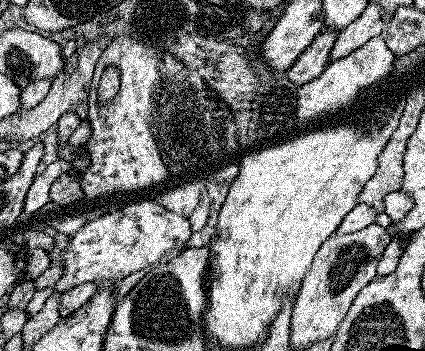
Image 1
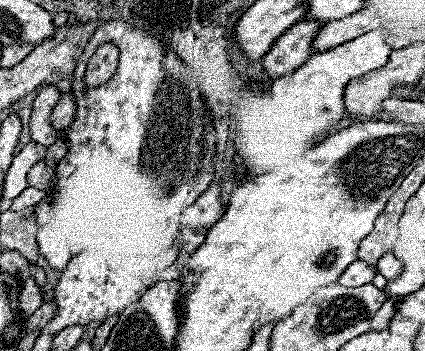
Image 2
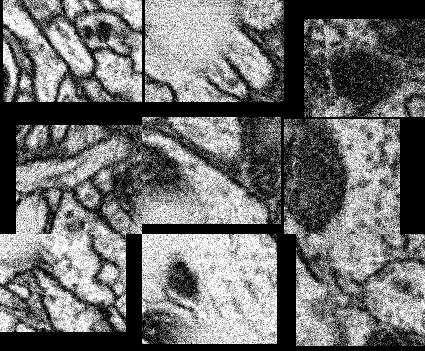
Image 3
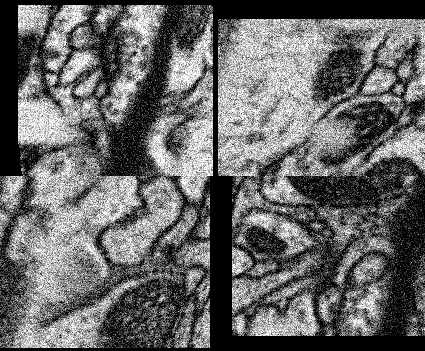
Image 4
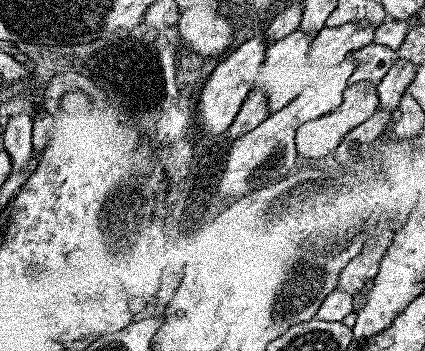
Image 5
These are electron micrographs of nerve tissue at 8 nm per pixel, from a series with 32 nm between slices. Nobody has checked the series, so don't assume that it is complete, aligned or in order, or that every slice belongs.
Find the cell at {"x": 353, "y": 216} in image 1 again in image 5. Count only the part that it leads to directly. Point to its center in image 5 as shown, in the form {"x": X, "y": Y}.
{"x": 342, "y": 303}

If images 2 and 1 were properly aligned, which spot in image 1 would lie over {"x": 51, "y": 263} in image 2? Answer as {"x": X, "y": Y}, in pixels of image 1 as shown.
{"x": 62, "y": 231}

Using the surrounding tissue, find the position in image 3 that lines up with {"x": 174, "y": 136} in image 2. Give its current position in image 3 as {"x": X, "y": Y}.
{"x": 316, "y": 164}

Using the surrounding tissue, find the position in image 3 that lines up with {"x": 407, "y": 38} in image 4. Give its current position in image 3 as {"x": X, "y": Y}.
{"x": 99, "y": 242}

